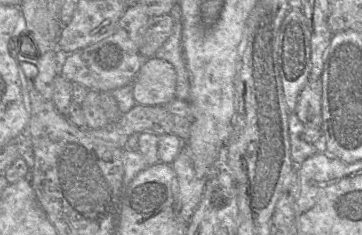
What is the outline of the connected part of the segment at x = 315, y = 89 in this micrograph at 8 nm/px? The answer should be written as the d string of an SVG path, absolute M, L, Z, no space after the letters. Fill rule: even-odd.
M308 80L301 90L294 113L304 126L321 127L322 124L322 82Z

